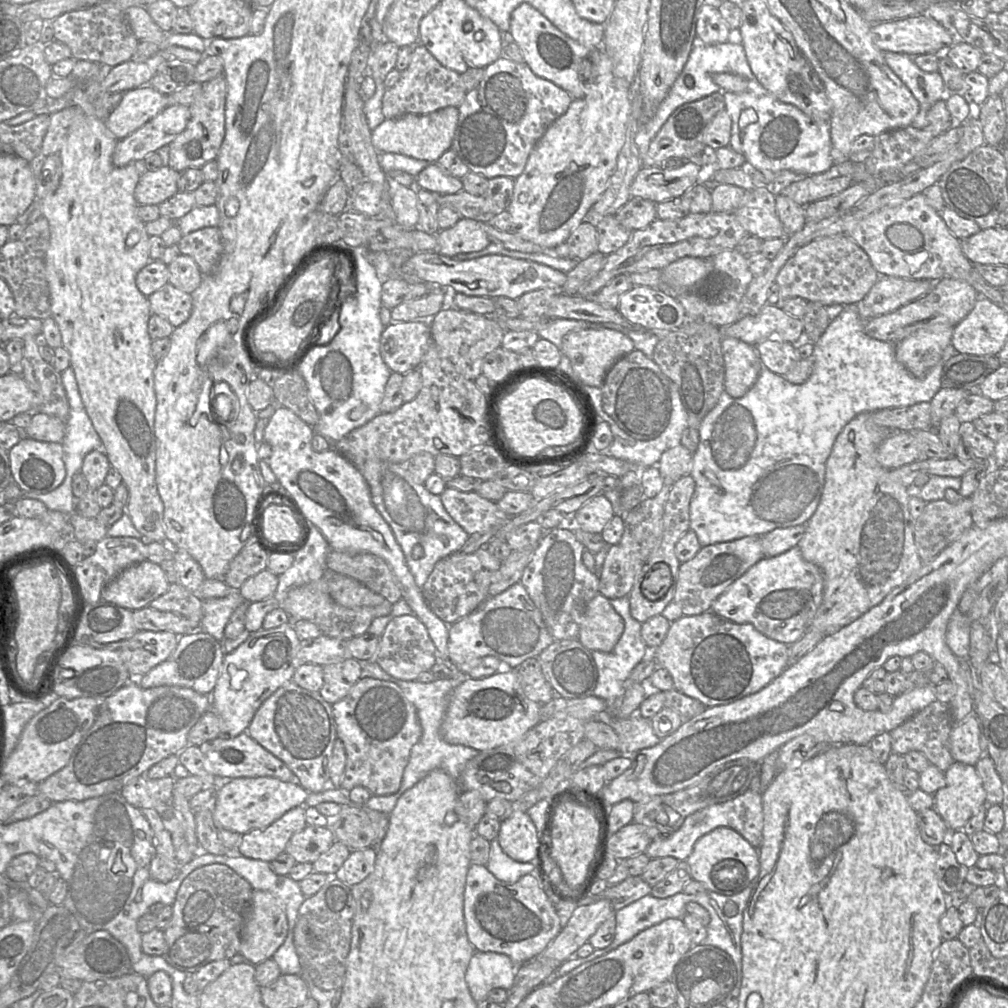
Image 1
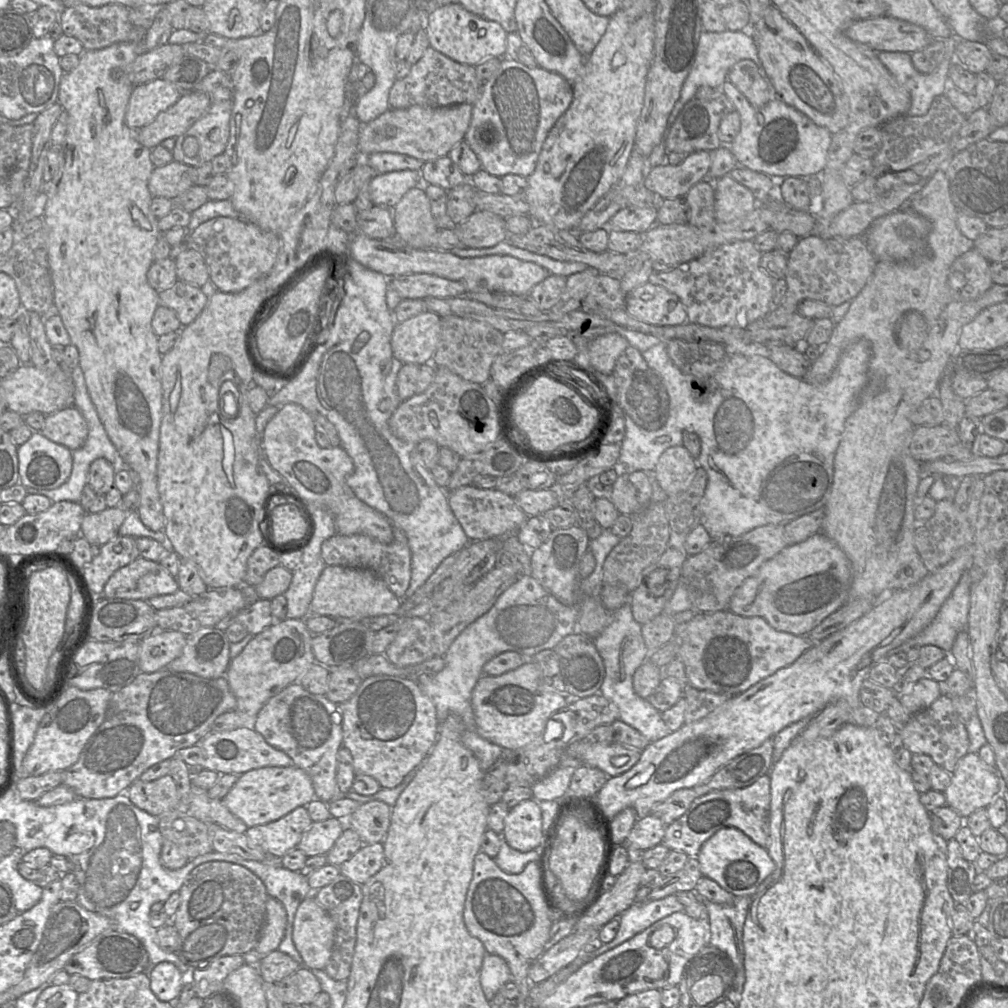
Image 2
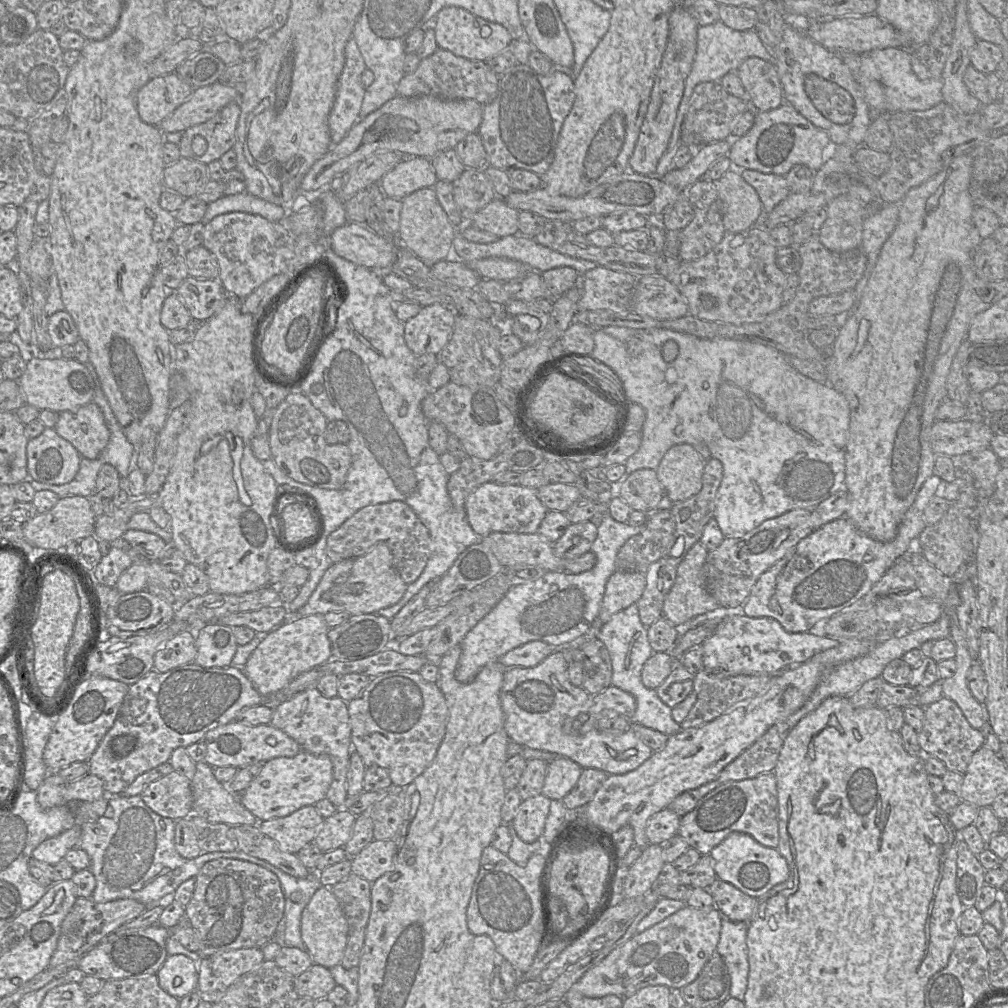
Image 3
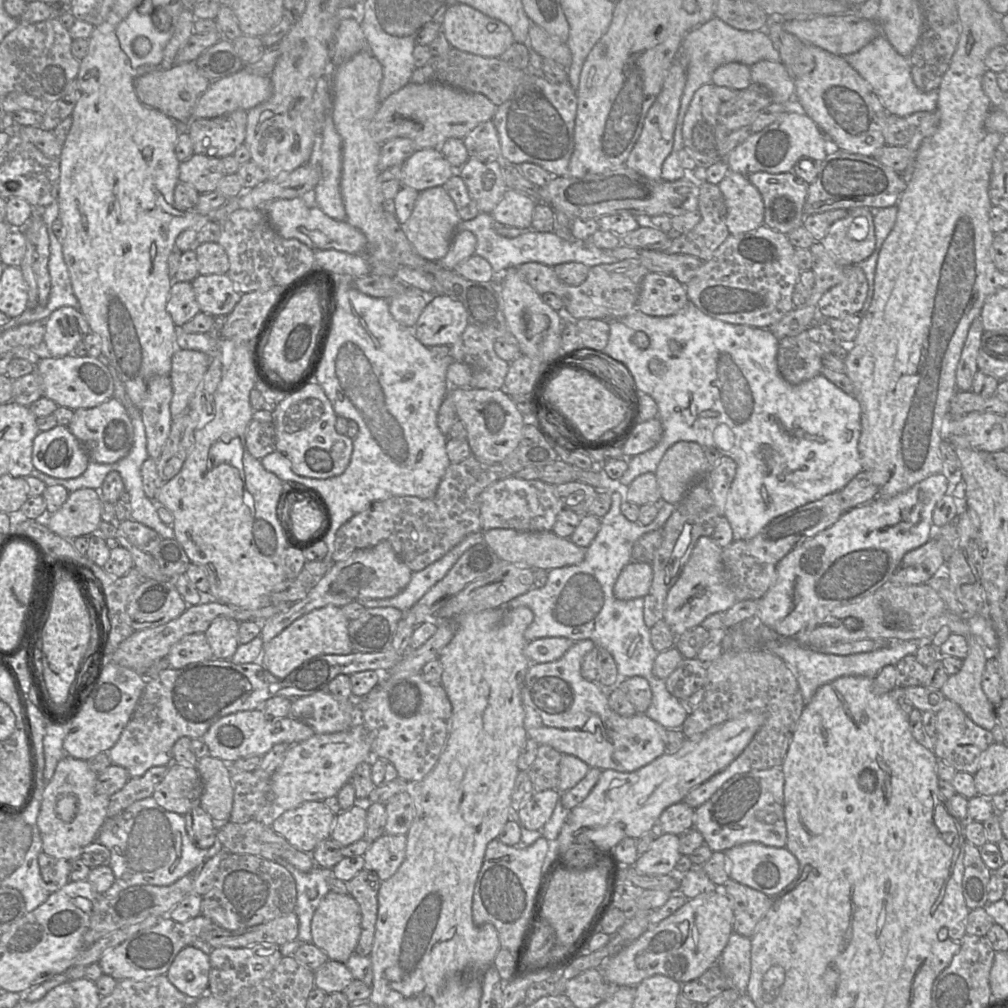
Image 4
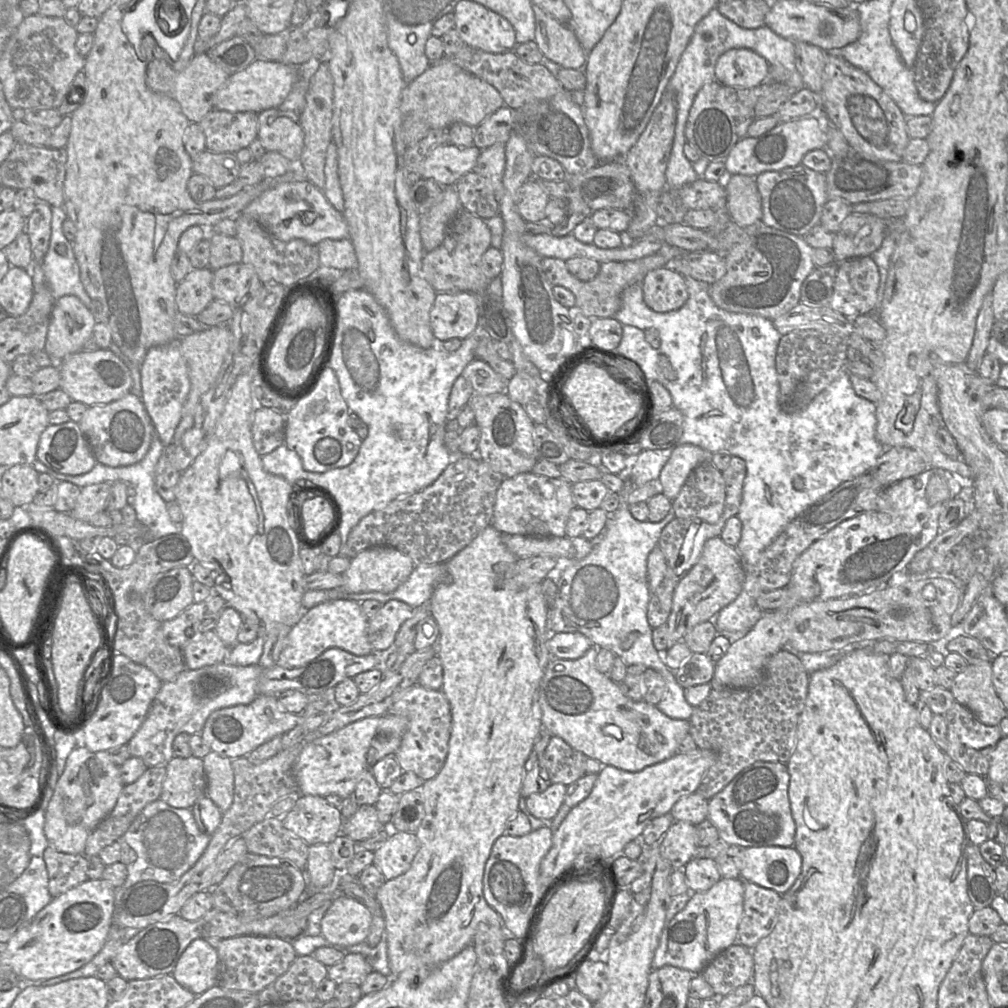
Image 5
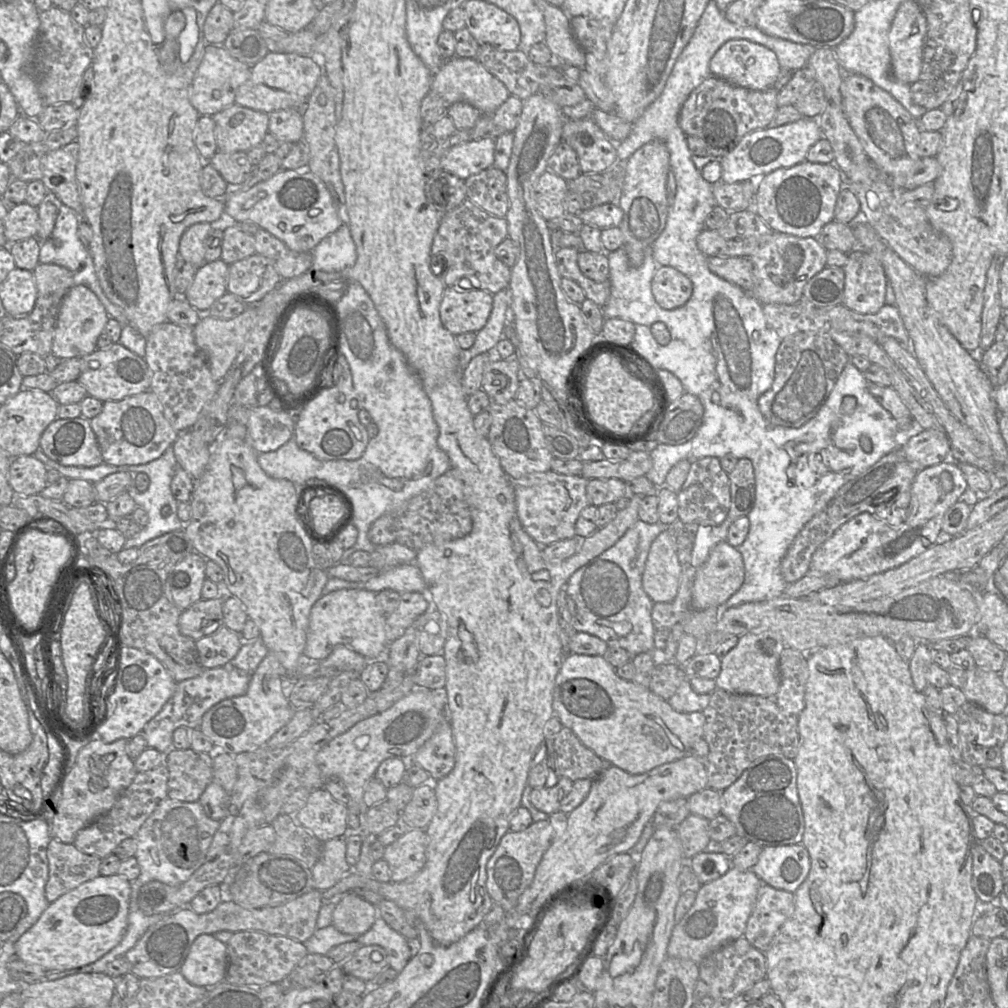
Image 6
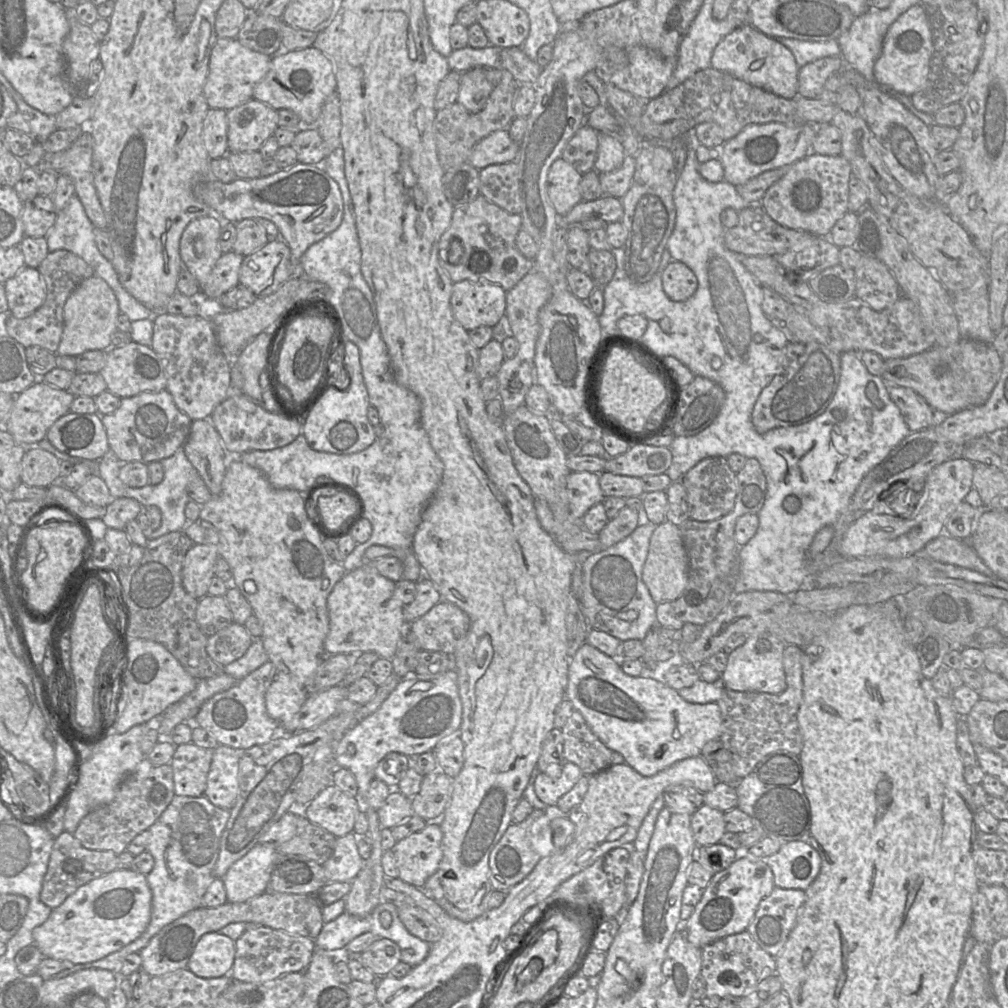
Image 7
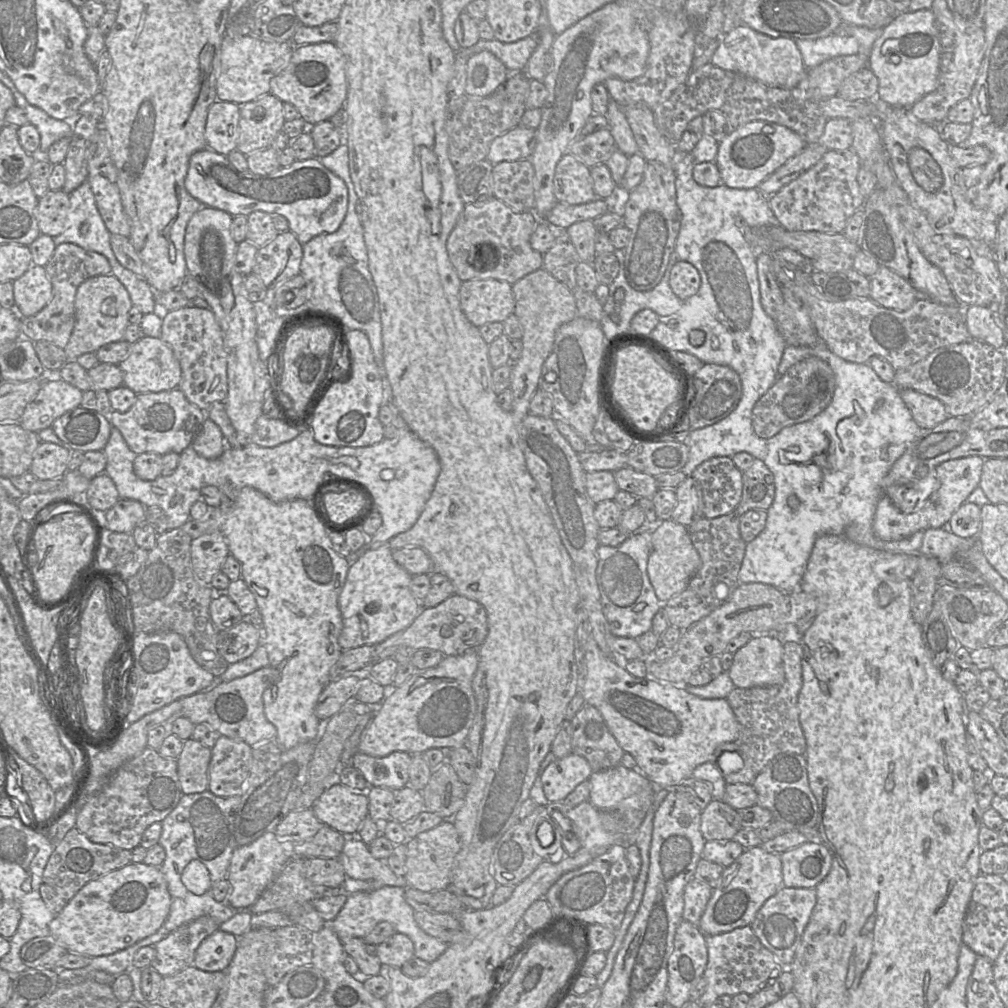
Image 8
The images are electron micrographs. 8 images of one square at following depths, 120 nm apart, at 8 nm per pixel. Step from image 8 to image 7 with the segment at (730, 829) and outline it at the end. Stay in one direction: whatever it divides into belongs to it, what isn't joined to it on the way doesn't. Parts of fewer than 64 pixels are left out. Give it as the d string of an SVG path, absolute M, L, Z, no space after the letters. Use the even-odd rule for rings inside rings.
M702 805L690 816L690 826L697 846L716 844L724 835L724 813Z

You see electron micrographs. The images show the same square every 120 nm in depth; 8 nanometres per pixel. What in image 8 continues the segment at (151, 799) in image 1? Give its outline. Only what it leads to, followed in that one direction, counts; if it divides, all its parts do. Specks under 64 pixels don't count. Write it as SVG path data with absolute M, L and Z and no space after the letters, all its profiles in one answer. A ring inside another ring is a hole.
M190 738L184 741L177 759L177 773L184 795L208 791L208 768L212 758L211 749Z

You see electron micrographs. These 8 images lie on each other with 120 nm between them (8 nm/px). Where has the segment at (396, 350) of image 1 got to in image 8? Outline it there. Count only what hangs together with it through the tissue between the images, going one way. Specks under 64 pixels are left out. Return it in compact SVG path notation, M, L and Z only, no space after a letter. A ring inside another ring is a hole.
M495 279L462 282L459 301L462 312L477 328L492 322L503 323L515 308L512 285Z

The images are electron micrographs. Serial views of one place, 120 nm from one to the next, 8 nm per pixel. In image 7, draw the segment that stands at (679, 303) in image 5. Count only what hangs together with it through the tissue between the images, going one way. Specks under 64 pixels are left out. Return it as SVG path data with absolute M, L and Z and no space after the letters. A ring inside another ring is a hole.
M671 261L662 272L662 287L673 301L686 301L695 293L698 280L693 271L680 261Z

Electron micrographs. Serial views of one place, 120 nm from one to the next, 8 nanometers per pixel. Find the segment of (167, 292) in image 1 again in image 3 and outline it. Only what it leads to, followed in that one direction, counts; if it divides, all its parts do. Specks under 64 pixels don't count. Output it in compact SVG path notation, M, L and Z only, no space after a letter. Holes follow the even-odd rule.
M189 276L175 292L196 322L212 317L229 298L217 279Z

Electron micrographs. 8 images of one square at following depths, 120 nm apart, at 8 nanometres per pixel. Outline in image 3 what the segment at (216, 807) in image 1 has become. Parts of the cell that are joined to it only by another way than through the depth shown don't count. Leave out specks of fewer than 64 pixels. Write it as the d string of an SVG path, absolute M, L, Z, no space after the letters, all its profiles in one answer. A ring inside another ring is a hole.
M301 750L293 757L276 757L263 763L257 777L238 798L259 821L281 818L324 799L332 779L333 764L328 755Z

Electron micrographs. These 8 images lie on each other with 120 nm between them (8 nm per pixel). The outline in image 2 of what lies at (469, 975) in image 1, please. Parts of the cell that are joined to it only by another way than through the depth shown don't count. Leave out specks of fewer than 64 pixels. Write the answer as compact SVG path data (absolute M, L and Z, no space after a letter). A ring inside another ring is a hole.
M486 953L480 973L480 983L486 999L490 1002L500 988L511 980L507 962L500 956Z

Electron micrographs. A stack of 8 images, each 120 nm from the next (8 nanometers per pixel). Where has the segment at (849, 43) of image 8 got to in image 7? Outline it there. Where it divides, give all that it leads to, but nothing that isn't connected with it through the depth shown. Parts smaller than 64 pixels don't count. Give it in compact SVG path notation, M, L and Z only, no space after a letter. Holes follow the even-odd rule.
M794 38L777 39L792 52L800 68L818 59L841 55L841 49L836 40L813 42Z

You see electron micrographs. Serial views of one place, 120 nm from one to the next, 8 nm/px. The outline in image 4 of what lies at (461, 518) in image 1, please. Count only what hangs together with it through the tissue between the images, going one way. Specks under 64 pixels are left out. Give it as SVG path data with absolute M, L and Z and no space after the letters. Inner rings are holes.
M514 475L498 480L488 486L480 495L481 530L512 529L525 532L550 532L556 521L557 514L563 509L562 503L556 497L555 486L541 480L523 480Z

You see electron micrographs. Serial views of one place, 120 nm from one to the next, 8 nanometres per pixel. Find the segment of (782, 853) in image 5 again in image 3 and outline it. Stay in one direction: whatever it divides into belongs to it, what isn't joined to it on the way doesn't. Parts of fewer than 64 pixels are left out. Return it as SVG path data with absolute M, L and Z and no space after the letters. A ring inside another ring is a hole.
M730 833L709 854L713 859L713 867L719 879L755 898L787 881L790 876L788 863L776 848L761 845L752 836L745 833Z

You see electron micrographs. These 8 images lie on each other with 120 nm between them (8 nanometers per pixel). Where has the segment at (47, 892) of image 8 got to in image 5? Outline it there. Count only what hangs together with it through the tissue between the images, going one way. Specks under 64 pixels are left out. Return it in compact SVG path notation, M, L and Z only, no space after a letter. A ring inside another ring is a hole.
M49 845L43 858L48 872L48 890L52 898L88 880L88 859L84 854L59 852Z

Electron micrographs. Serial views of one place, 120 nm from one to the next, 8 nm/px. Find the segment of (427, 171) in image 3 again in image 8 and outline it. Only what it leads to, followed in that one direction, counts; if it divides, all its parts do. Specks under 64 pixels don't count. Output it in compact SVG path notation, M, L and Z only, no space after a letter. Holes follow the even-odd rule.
M518 125L496 137L485 158L493 165L504 161L528 159L535 147L535 129Z

